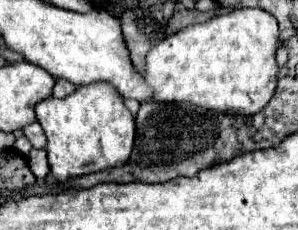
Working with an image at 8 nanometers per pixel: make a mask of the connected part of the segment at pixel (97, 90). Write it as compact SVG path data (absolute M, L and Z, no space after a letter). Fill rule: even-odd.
M89 84L67 98L47 98L35 106L37 120L47 136L47 158L57 182L83 174L123 166L135 142L135 118L111 84Z

